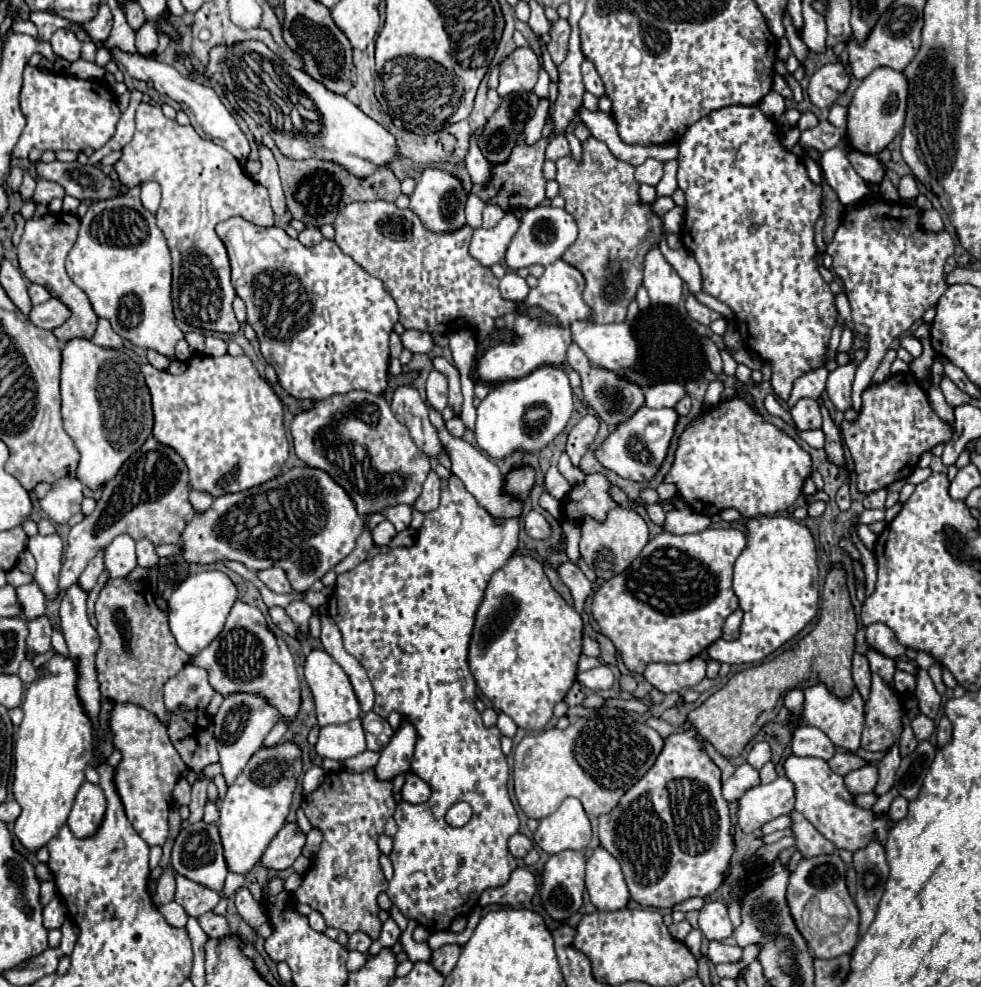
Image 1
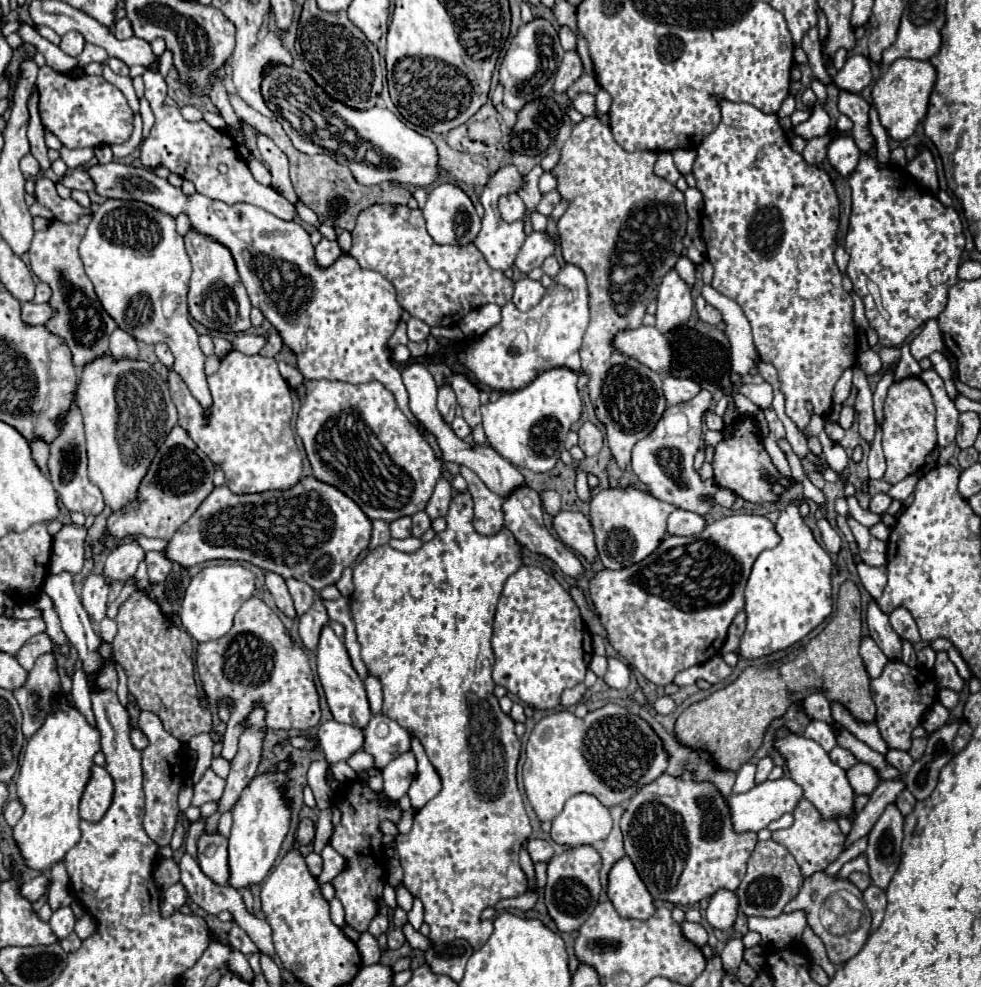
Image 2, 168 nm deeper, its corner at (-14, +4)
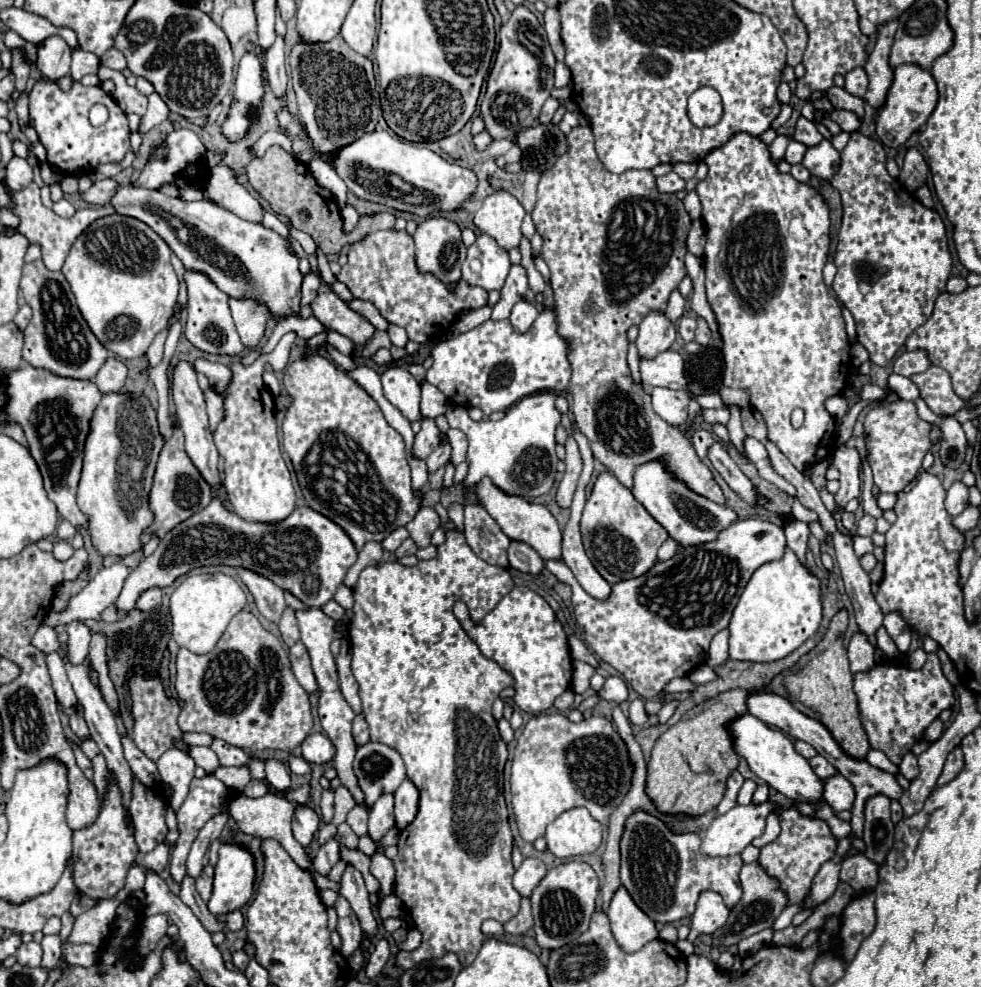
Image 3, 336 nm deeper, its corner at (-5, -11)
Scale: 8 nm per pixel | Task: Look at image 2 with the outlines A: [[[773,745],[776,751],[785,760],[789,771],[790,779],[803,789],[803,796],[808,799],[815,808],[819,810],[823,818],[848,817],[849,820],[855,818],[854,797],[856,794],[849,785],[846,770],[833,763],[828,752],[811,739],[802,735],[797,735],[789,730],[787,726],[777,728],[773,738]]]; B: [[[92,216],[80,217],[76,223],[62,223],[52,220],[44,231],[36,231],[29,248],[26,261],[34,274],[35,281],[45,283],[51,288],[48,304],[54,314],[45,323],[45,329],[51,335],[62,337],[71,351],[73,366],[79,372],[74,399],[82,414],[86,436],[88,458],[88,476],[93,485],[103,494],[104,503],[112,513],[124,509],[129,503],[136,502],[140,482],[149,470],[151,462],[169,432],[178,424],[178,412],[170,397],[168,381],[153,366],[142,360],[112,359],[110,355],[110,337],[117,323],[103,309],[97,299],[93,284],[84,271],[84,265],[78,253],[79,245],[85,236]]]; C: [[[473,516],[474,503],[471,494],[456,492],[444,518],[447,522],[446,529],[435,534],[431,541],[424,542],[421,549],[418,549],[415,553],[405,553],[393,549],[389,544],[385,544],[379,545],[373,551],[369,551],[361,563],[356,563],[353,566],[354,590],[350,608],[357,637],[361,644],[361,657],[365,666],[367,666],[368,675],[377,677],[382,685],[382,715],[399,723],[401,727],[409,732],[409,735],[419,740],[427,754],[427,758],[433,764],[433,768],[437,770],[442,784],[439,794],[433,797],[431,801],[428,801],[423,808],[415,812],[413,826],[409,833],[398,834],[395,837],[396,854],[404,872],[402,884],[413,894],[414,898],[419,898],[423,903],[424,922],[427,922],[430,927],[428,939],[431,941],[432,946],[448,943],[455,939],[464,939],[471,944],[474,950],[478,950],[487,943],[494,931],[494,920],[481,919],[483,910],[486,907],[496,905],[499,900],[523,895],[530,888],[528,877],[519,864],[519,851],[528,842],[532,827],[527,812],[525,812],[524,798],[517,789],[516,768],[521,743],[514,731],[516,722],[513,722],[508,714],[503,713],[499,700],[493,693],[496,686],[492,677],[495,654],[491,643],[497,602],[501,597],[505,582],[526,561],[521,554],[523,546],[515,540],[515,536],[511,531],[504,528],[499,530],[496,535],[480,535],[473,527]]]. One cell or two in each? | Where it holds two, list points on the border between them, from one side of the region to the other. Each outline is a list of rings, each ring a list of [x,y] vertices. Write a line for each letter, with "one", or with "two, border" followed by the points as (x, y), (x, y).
A: one
B: two, border (109, 354), (107, 353), (104, 356), (95, 358), (78, 371)
C: one

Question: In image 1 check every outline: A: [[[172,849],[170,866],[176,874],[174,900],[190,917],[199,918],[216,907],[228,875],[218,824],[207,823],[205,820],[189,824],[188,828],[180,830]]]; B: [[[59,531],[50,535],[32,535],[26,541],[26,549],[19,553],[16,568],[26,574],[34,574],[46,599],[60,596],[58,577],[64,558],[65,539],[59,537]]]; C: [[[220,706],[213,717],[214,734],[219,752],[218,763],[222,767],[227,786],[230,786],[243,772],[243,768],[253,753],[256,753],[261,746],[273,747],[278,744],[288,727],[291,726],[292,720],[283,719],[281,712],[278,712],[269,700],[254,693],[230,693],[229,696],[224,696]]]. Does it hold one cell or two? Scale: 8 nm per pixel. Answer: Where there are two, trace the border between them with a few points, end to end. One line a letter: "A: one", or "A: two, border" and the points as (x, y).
A: two, border (176, 874), (182, 874), (220, 893)
B: two, border (26, 547), (35, 560), (34, 573)
C: two, border (282, 719), (264, 737), (263, 745)

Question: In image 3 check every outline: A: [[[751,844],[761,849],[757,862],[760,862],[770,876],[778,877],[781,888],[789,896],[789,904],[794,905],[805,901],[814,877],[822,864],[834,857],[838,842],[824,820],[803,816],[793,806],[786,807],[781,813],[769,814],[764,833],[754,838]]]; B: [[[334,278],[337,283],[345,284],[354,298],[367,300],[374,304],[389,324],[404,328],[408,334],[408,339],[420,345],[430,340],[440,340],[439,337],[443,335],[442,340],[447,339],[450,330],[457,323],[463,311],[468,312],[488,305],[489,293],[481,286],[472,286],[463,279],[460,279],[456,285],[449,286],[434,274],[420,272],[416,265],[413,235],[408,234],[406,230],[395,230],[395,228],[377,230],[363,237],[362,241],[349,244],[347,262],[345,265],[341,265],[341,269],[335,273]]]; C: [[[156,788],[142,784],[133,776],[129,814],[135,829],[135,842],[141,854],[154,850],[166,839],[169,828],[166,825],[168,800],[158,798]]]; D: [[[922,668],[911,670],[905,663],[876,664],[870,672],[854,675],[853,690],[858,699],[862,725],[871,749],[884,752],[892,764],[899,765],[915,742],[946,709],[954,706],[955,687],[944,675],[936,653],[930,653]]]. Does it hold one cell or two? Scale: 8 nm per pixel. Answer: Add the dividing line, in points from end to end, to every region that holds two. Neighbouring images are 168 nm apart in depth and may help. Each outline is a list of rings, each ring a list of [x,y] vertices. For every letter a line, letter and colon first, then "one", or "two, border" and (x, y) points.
A: two, border (779, 813), (778, 823), (780, 831), (772, 841), (761, 849)
B: one
C: one
D: one

